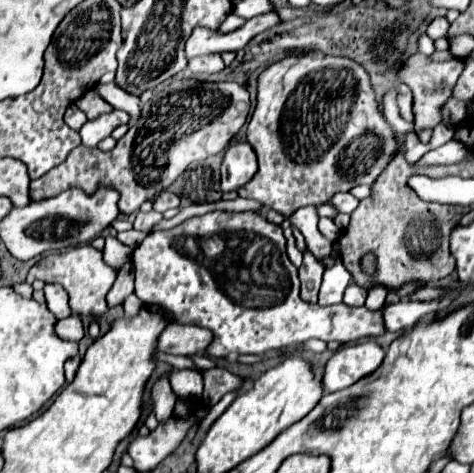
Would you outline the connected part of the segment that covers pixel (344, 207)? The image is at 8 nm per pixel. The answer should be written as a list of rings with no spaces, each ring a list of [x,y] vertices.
[[[338,193],[338,195],[334,195],[332,197],[332,201],[330,201],[340,213],[352,213],[356,207],[358,207],[358,199],[354,197],[354,195],[350,195],[350,193]]]

